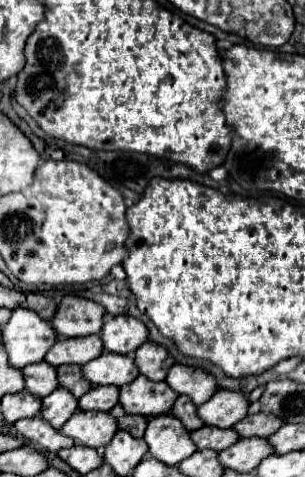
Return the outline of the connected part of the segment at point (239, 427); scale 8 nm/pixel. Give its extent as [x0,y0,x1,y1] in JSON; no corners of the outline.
[232,412,284,438]

